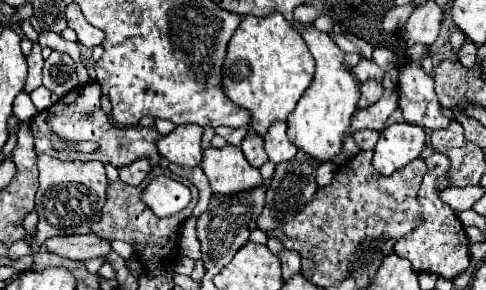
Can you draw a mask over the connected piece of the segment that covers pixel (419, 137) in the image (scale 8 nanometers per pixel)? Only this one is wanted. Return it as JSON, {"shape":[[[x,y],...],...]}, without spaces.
{"shape":[[[394,123],[380,133],[374,149],[372,165],[382,175],[392,175],[396,169],[418,159],[426,145],[426,133],[412,123]]]}

